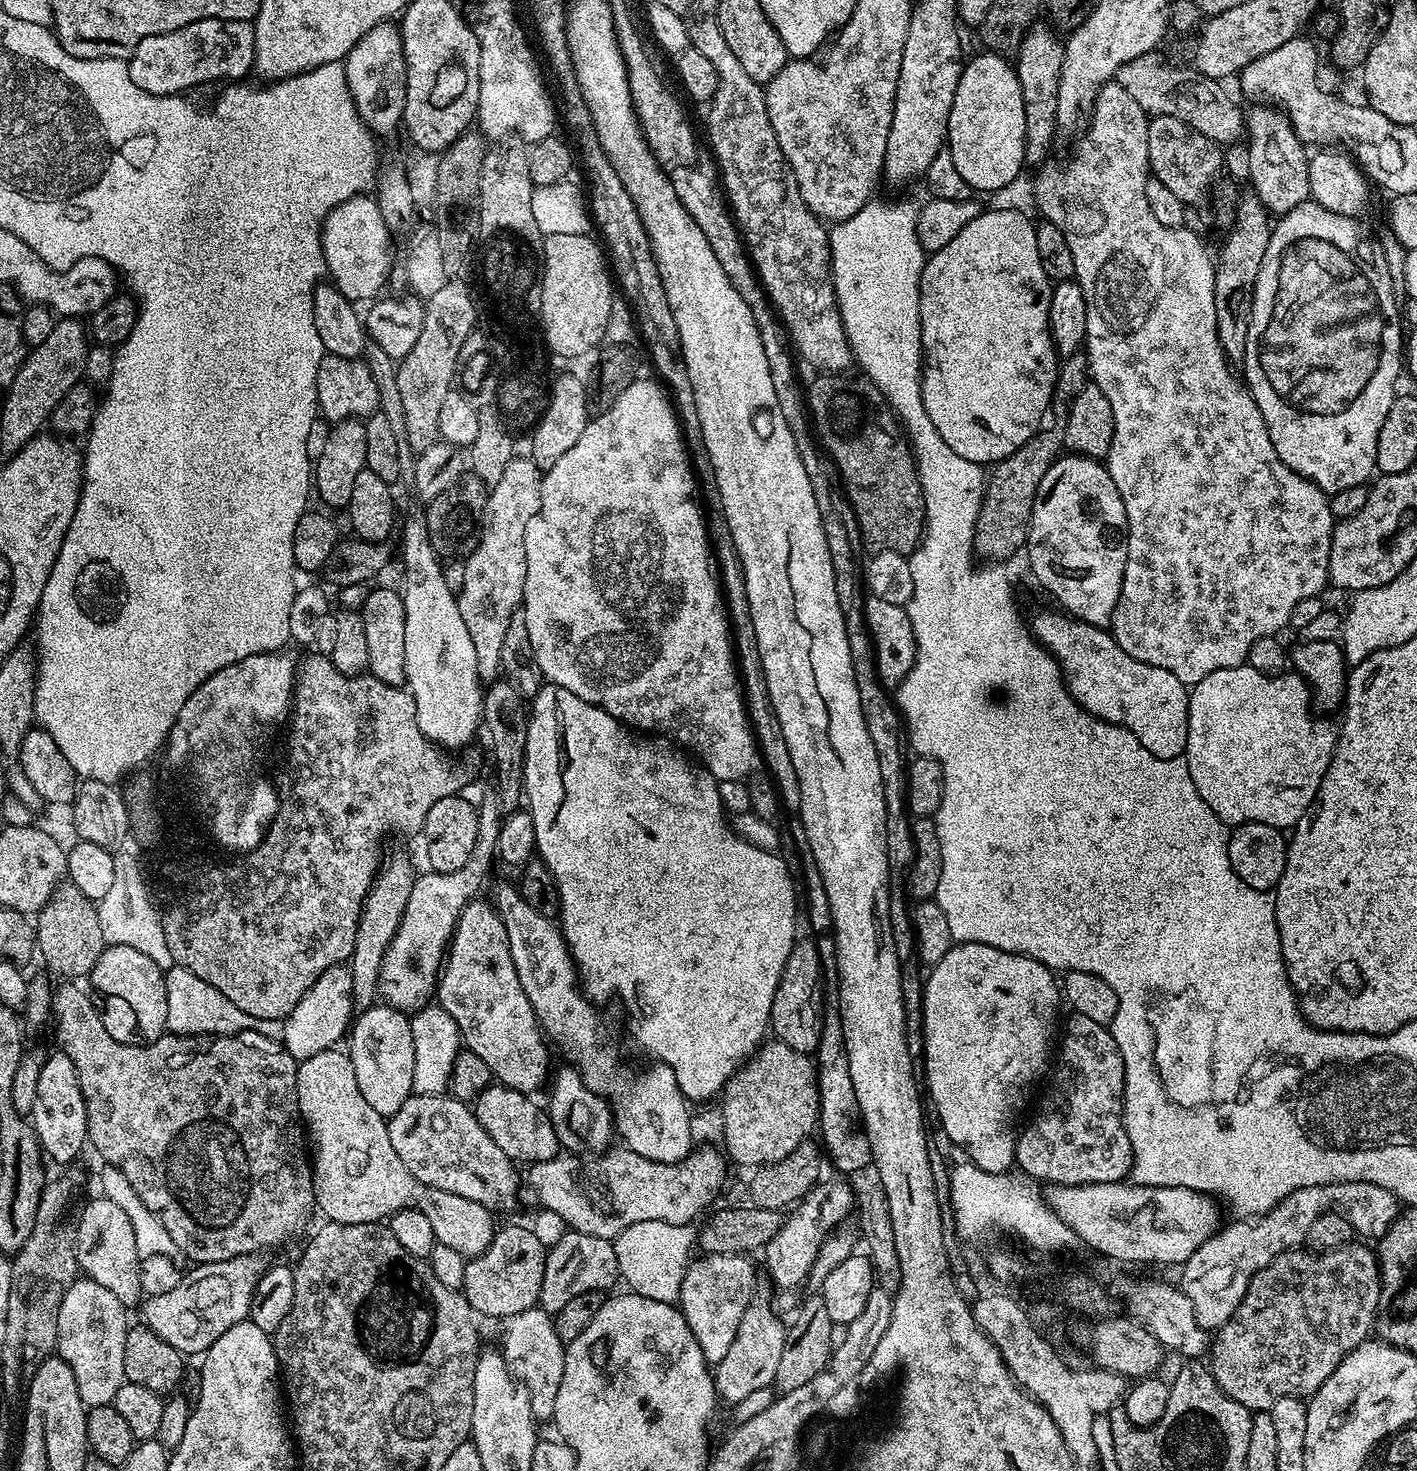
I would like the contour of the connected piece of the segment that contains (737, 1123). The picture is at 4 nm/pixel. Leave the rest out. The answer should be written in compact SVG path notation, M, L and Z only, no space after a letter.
M773 1039L757 1048L743 1068L728 1079L723 1100L722 1140L728 1143L727 1155L745 1164L748 1170L778 1164L818 1128L820 1095L813 1057L807 1052L790 1050L790 1046Z

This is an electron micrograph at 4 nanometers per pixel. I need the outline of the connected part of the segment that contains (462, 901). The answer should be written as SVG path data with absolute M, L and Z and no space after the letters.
M488 794L478 804L478 838L474 850L459 870L453 872L425 871L425 876L417 875L412 882L410 898L402 914L402 922L382 958L380 967L380 996L383 1003L405 1014L415 1013L433 999L436 982L452 942L458 918L469 900L484 884L492 860L497 855L499 830L502 821L500 801L495 795Z

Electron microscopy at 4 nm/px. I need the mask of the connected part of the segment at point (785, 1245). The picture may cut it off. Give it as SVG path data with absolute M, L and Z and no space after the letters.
M820 1182L795 1205L796 1213L785 1219L783 1226L762 1250L768 1276L780 1288L800 1288L810 1274L815 1256L829 1235L845 1223L854 1207L853 1189L847 1183L825 1184Z

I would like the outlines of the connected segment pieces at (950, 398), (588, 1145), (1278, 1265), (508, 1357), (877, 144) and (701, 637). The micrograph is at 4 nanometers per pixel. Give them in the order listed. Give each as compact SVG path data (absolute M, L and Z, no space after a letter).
M996 208L993 212L981 211L980 215L963 226L946 246L931 253L924 261L920 279L920 341L924 347L920 373L922 402L926 406L926 414L930 414L930 422L934 422L934 430L942 434L946 446L950 446L950 450L962 454L962 458L970 462L992 466L1014 454L1035 435L1049 411L1058 371L1058 353L1056 345L1052 342L1052 331L1048 328L1052 285L1053 281L1049 280L1046 270L1042 270L1042 262L1038 258L1036 224L1026 213L1019 212L1016 208Z
M566 1067L557 1076L555 1073L550 1084L552 1093L546 1103L546 1111L560 1139L560 1147L572 1154L603 1153L614 1140L613 1113L609 1101L590 1091L575 1067Z
M1353 1242L1332 1252L1293 1250L1283 1252L1265 1266L1250 1282L1236 1315L1215 1333L1210 1346L1212 1377L1225 1396L1242 1402L1254 1414L1273 1408L1278 1398L1311 1398L1334 1374L1346 1354L1369 1339L1378 1320L1380 1306L1380 1262L1364 1242Z
M537 1306L511 1317L506 1323L504 1342L500 1345L504 1360L531 1400L533 1417L540 1422L554 1418L554 1405L565 1373L565 1343L557 1334L556 1324L543 1308Z
M855 6L855 13L841 29L837 31L833 39L832 52L826 60L826 68L820 68L814 60L808 58L796 58L790 60L774 76L769 84L765 85L765 96L767 98L767 114L770 116L771 125L774 126L775 136L783 148L784 157L794 170L796 181L799 184L800 193L807 208L824 222L839 222L849 220L854 214L868 204L875 195L875 188L881 183L886 154L886 141L890 134L890 124L893 121L893 106L896 101L898 74L902 68L902 48L906 44L906 33L909 29L912 12L860 12L860 6Z
M637 378L626 390L622 390L606 414L591 417L586 430L582 430L582 438L578 438L578 442L574 442L574 446L570 446L570 450L566 450L566 454L562 454L562 458L558 458L558 462L554 462L554 466L543 473L540 505L534 518L526 522L526 582L522 601L526 630L530 634L530 646L534 646L534 658L547 683L562 686L570 690L570 694L578 694L578 698L596 704L633 730L667 738L689 753L696 752L695 759L717 781L739 780L753 771L752 759L757 759L758 744L754 739L742 695L742 684L738 679L738 664L730 639L730 620L726 615L726 604L722 599L722 588L714 571L714 556L710 551L710 529L701 501L700 504L696 501L696 476L692 473L692 464L688 461L688 452L680 437L682 425L676 409L665 389L655 379L644 379Z

